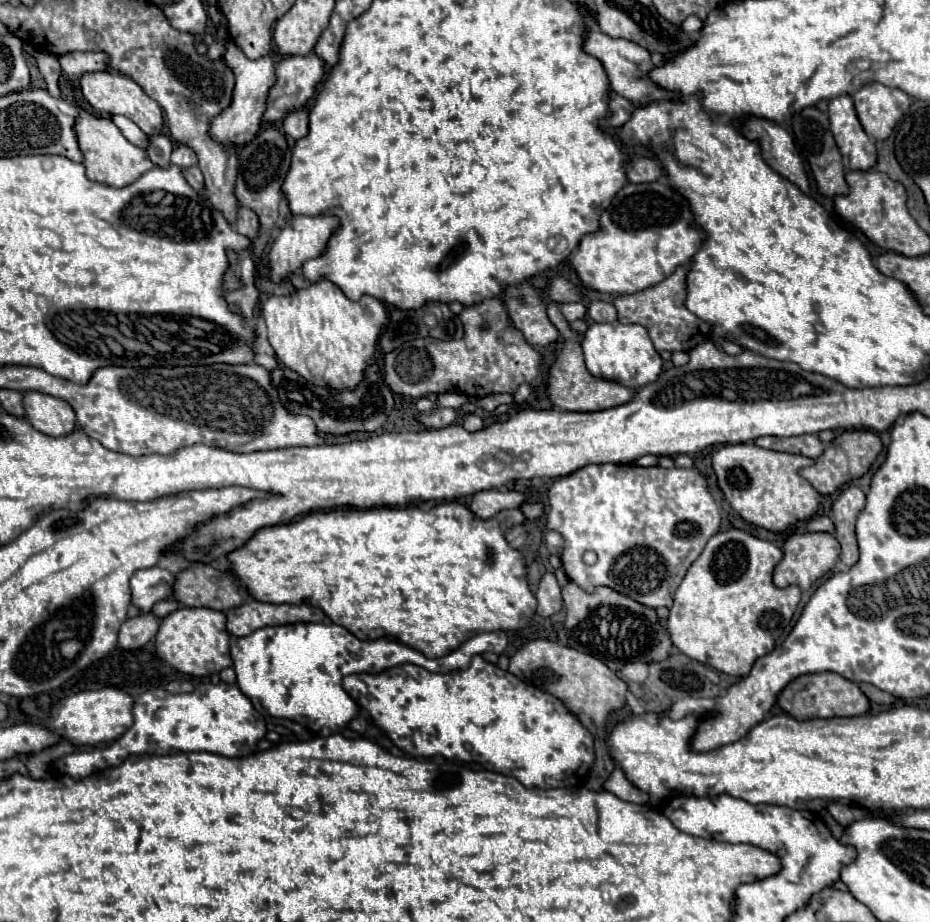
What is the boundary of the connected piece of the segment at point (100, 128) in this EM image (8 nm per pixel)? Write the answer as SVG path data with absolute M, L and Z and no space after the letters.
M81 110L81 114L77 116L77 122L75 122L75 132L79 138L79 148L85 158L83 164L87 168L89 180L95 180L95 182L101 182L107 186L115 186L115 188L123 188L153 168L153 162L147 158L145 150L131 144L107 116L99 118L87 110Z

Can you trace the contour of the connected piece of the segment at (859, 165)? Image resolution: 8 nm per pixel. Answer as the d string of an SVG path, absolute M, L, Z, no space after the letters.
M835 96L829 100L829 122L835 142L843 154L843 164L849 170L869 170L875 166L877 150L865 134L851 96Z

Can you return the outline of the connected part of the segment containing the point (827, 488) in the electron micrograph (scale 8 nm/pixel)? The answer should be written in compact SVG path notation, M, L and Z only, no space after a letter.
M851 430L851 432L843 432L841 436L837 436L827 448L825 452L815 460L813 466L803 468L801 476L807 478L811 482L811 486L815 486L817 492L821 494L833 494L837 492L843 484L849 484L857 478L861 478L871 464L875 462L875 458L879 456L883 444L879 440L879 436L871 430Z

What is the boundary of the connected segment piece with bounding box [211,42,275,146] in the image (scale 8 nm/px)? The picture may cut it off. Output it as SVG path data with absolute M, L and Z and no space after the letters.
M229 42L225 62L235 74L235 92L231 106L211 120L211 136L223 144L243 146L261 130L263 112L267 108L267 94L275 84L275 62L271 56L263 56L257 60L249 60L233 42Z

